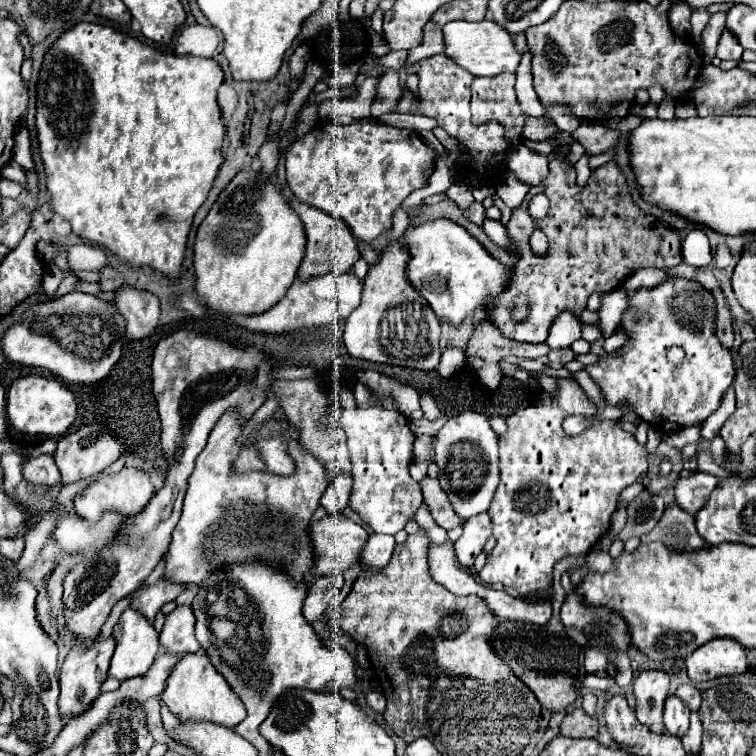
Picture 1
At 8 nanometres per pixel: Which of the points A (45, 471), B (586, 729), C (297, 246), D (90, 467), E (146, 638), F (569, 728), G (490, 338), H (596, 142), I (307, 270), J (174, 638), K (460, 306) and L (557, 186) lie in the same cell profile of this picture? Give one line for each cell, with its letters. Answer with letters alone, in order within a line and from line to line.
A
B F
C
D
E
G
H
I
J
K
L

